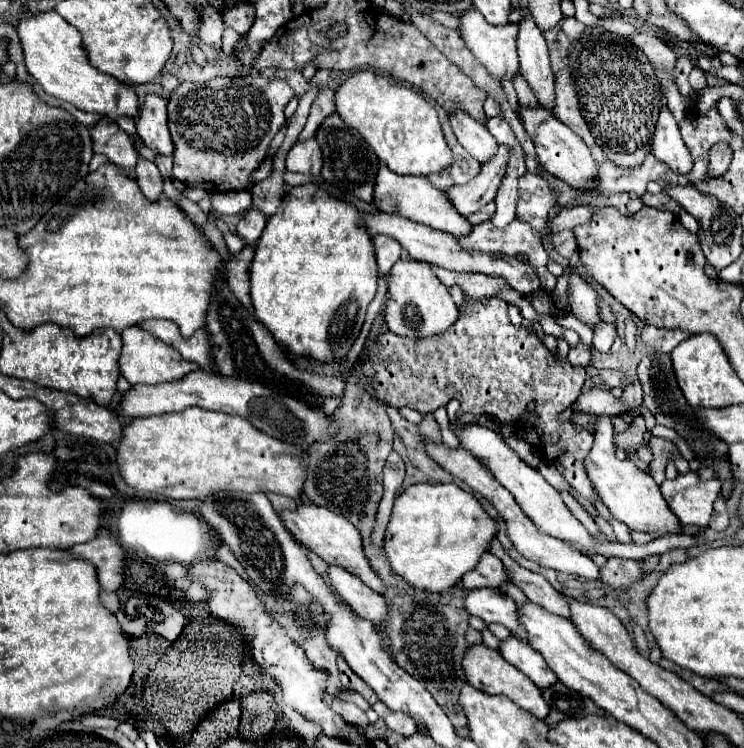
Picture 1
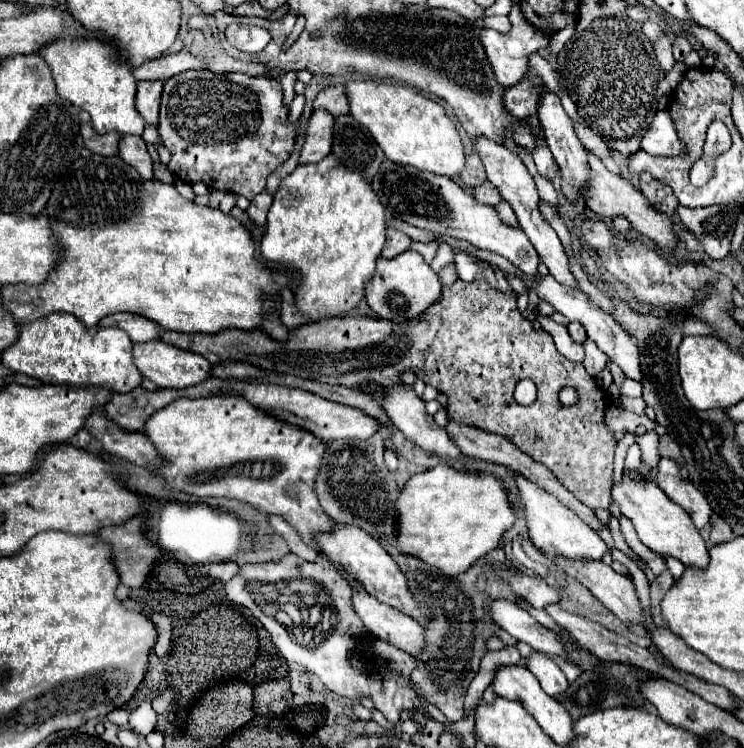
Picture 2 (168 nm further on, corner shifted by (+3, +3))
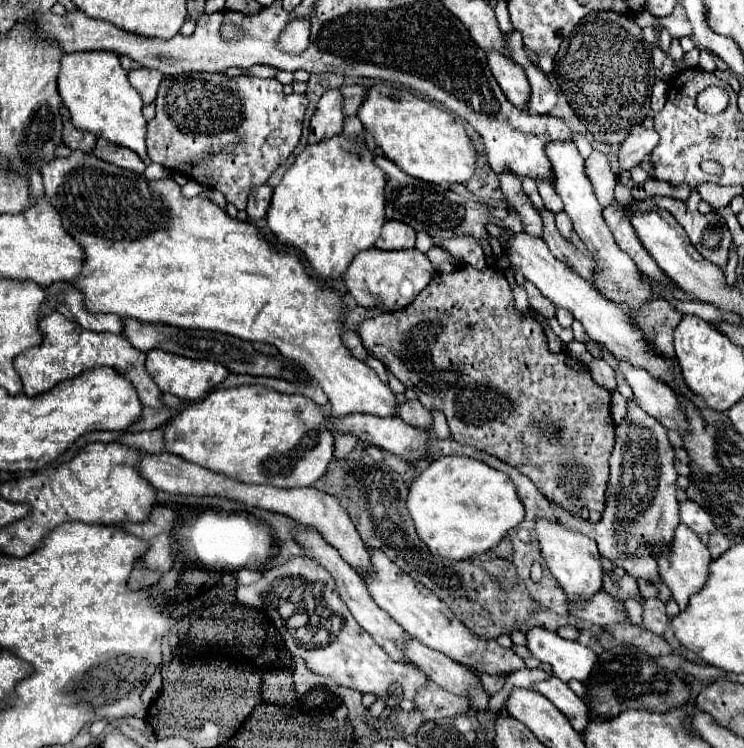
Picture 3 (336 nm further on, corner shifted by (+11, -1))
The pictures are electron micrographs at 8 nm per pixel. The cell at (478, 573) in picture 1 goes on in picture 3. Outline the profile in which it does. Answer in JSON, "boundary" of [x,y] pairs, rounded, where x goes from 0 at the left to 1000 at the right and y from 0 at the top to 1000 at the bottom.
{"boundary":[[[802,791],[789,805],[767,805],[762,807],[767,826],[784,829],[784,840],[794,845],[805,845],[816,834],[840,832],[840,810],[835,802],[824,802],[813,791]]]}

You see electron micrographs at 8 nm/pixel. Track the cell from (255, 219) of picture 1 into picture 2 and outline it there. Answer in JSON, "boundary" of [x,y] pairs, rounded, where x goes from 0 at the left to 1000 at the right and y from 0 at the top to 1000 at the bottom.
{"boundary":[[[351,257],[351,259],[345,259],[345,265],[337,267],[337,275],[335,275],[332,286],[335,286],[335,291],[337,291],[345,302],[356,302],[364,267],[367,267],[367,262],[359,259],[359,257]]]}

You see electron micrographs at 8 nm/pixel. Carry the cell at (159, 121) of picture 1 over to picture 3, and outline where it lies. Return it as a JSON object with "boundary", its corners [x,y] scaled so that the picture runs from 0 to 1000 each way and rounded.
{"boundary":[[[184,91],[184,94],[173,96],[173,110],[190,126],[190,134],[192,134],[195,142],[208,136],[208,126],[211,126],[216,107],[219,107],[219,99],[214,94]]]}

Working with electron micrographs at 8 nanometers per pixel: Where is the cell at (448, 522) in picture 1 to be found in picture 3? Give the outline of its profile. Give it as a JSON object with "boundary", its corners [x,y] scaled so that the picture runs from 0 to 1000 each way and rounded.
{"boundary":[[[598,610],[582,615],[552,644],[547,682],[558,698],[560,717],[571,725],[577,738],[614,751],[663,735],[706,690],[706,679],[690,644],[676,631],[628,610]]]}

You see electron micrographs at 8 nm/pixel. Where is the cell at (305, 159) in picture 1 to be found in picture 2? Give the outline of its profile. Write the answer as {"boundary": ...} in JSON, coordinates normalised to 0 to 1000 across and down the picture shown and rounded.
{"boundary":[[[440,147],[421,150],[421,155],[415,158],[402,217],[429,217],[445,203],[448,168],[450,168],[450,155],[445,155]]]}

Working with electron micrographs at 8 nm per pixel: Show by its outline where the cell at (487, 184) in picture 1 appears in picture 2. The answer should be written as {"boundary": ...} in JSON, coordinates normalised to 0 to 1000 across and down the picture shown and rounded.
{"boundary":[[[652,243],[649,249],[636,251],[636,262],[638,262],[644,270],[660,273],[660,275],[665,275],[665,273],[671,273],[671,270],[676,267],[676,265],[673,265],[673,259],[671,259],[671,254],[668,254],[660,243]]]}

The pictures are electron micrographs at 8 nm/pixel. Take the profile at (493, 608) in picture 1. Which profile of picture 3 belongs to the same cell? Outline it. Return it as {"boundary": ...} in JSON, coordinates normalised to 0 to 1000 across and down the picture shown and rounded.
{"boundary":[[[714,840],[708,842],[708,869],[724,885],[735,885],[743,893],[743,904],[757,912],[792,906],[792,896],[802,882],[800,872],[781,864],[773,856],[759,856],[741,842]]]}

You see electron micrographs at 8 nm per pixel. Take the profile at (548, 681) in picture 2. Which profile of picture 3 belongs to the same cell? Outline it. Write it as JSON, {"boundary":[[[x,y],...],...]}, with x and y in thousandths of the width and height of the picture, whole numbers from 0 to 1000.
{"boundary":[[[741,904],[741,906],[730,909],[730,912],[722,912],[716,920],[722,925],[727,925],[735,936],[741,936],[765,960],[767,971],[776,979],[781,979],[789,971],[792,949],[786,949],[784,936],[770,922],[765,922],[765,917],[759,912]]]}

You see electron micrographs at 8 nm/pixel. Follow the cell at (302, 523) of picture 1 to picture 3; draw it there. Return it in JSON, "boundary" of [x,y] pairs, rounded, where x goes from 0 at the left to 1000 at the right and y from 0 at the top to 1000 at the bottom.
{"boundary":[[[496,733],[496,746],[501,762],[485,767],[496,797],[501,805],[517,816],[547,848],[566,856],[571,864],[595,872],[598,877],[609,880],[617,888],[628,888],[641,898],[671,901],[671,898],[692,898],[703,893],[703,882],[692,877],[684,866],[673,866],[668,858],[647,858],[641,856],[614,826],[609,826],[606,816],[577,789],[571,789],[563,778],[542,767],[509,733]]]}

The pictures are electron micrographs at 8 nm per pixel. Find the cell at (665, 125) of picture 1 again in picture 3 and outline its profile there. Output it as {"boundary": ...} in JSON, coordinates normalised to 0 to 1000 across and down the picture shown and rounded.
{"boundary":[[[864,168],[851,171],[840,184],[840,190],[832,195],[835,227],[845,227],[859,217],[864,217],[883,193],[886,193],[886,179],[878,171],[864,171]]]}

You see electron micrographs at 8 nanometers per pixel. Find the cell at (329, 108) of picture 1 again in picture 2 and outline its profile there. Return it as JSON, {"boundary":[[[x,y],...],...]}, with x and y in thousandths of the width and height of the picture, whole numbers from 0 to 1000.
{"boundary":[[[464,112],[442,115],[434,123],[429,123],[429,128],[421,136],[421,147],[426,147],[426,144],[442,147],[448,155],[469,152],[469,131],[464,126]]]}

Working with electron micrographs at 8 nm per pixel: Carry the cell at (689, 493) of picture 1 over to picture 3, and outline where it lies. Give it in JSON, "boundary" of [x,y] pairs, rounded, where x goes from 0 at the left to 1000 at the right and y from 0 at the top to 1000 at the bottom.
{"boundary":[[[921,668],[913,674],[913,684],[915,684],[915,698],[923,701],[934,714],[953,714],[961,709],[953,687],[948,687],[948,682],[942,682],[942,676],[937,676],[929,668]]]}

